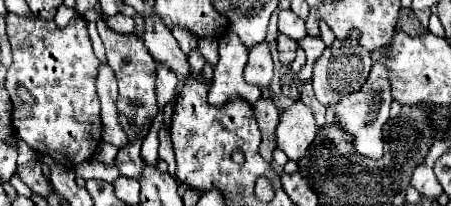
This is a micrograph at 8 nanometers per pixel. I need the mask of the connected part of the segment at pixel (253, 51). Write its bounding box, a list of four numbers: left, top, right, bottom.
[244,43,273,87]

